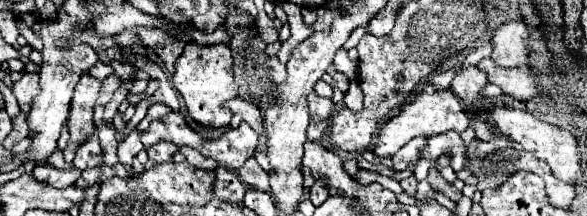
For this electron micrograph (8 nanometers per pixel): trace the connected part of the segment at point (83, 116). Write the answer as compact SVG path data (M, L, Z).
M88 73L82 75L74 89L74 99L72 99L72 111L68 117L68 129L70 129L70 141L68 147L64 149L64 159L72 161L76 149L96 133L96 125L92 119L94 105L98 99L102 83Z

